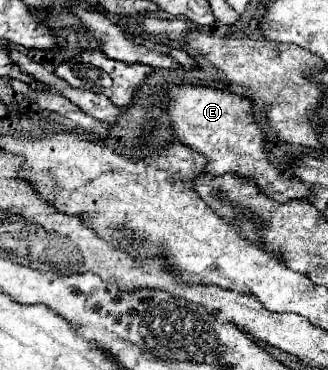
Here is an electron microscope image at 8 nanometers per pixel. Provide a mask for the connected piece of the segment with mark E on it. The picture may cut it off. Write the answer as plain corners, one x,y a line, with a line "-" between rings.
170,85
168,95
172,97
166,105
172,135
182,145
188,145
206,157
206,175
218,177
232,173
246,177
260,189
260,193
280,203
304,199
308,195
308,187
302,181
288,177
286,173
282,175
282,171
268,163
266,141
252,117
252,103
248,99
204,85

